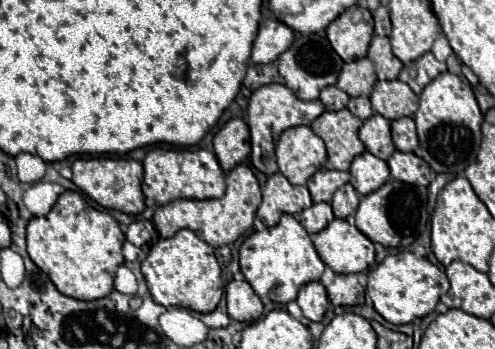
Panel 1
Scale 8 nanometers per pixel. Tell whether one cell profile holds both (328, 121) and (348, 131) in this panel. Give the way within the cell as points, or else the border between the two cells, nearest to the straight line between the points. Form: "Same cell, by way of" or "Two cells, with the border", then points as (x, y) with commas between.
Same cell, by way of (338, 129)

